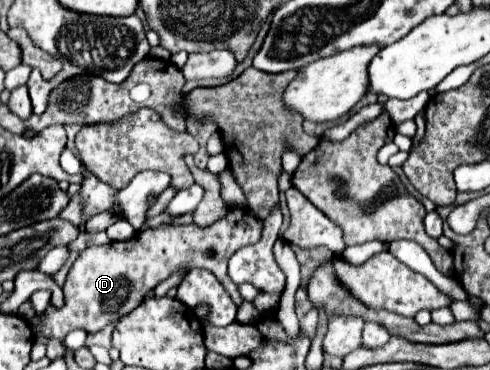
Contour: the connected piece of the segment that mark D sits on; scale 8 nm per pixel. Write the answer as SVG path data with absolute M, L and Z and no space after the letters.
M231 208L227 218L217 220L213 226L201 228L195 224L187 226L159 226L137 232L125 242L109 242L105 246L89 246L73 262L67 282L63 286L65 306L53 308L47 306L47 316L43 322L37 318L31 320L33 332L43 332L47 338L63 340L67 332L81 328L87 332L97 332L109 322L117 322L121 316L135 310L151 290L171 276L177 268L205 268L215 274L223 284L233 302L241 304L243 298L237 290L237 284L227 274L229 258L243 246L255 244L261 238L261 220L251 214L247 208Z

